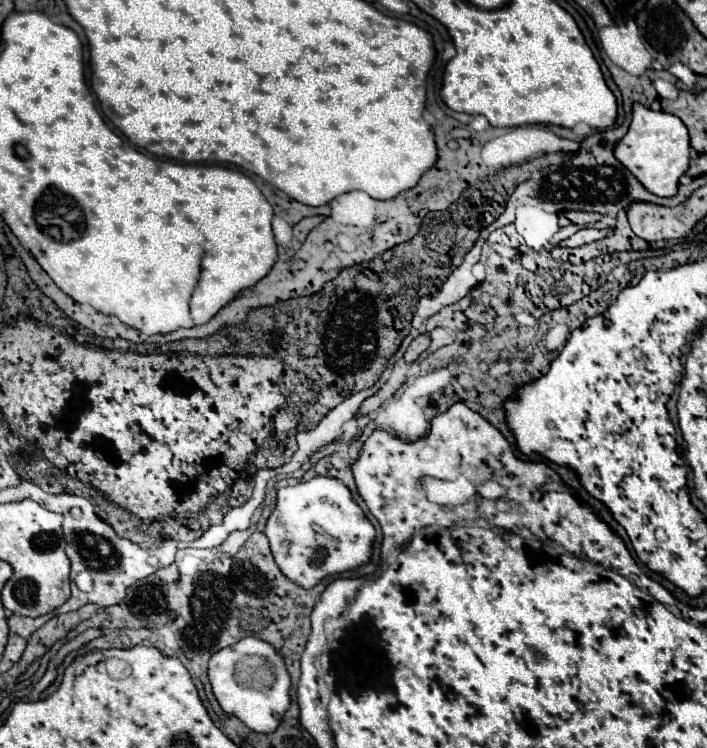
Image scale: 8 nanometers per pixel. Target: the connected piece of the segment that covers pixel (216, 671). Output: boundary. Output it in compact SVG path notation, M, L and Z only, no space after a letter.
M242 638L236 646L216 652L208 664L208 678L222 710L240 718L254 732L274 732L290 706L292 680L284 658L272 644L260 638Z

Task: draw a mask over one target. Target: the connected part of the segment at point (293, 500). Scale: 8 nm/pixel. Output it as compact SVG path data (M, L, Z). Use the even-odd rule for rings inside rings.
M316 476L296 486L282 486L264 532L282 574L302 588L314 588L330 574L356 570L370 562L376 538L374 526L354 502L348 486L328 476Z

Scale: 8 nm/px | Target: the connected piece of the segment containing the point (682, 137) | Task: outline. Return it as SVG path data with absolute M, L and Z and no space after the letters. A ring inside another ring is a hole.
M634 104L634 116L628 134L616 144L614 156L656 196L674 196L678 180L690 166L690 138L684 122L666 112L654 112L642 104Z

